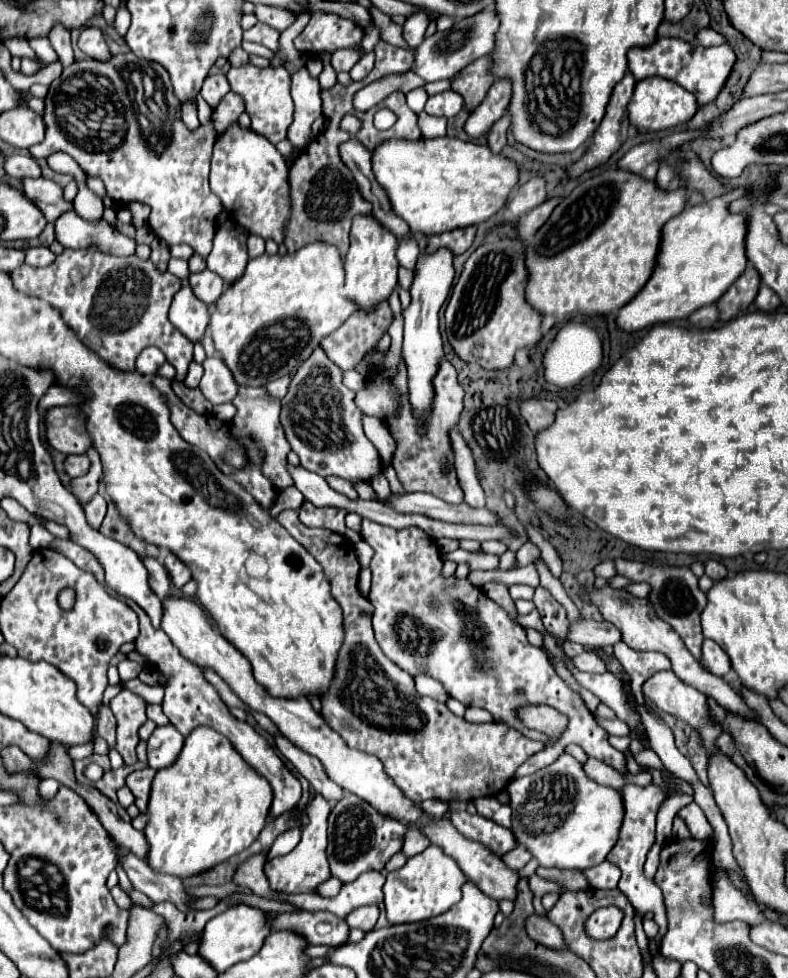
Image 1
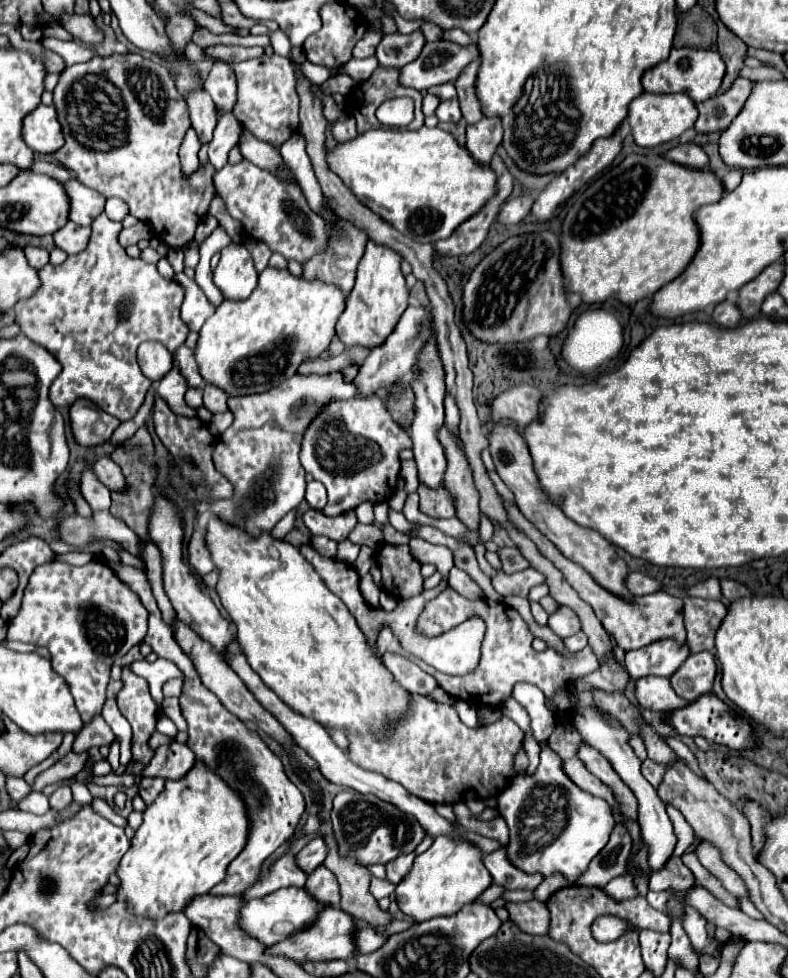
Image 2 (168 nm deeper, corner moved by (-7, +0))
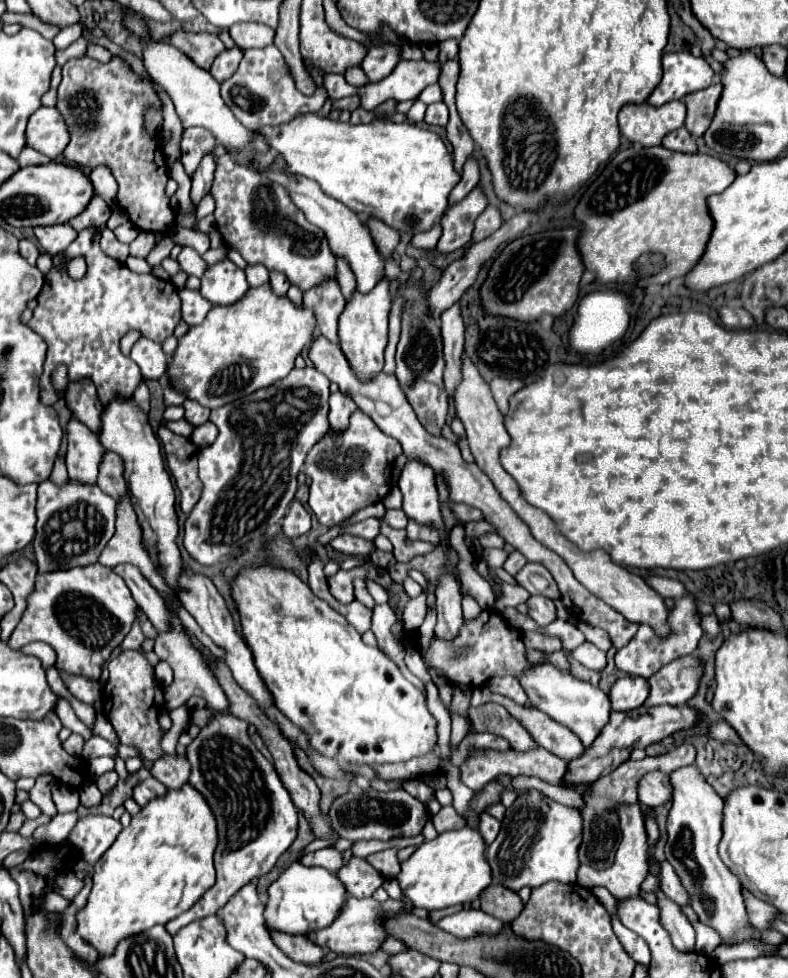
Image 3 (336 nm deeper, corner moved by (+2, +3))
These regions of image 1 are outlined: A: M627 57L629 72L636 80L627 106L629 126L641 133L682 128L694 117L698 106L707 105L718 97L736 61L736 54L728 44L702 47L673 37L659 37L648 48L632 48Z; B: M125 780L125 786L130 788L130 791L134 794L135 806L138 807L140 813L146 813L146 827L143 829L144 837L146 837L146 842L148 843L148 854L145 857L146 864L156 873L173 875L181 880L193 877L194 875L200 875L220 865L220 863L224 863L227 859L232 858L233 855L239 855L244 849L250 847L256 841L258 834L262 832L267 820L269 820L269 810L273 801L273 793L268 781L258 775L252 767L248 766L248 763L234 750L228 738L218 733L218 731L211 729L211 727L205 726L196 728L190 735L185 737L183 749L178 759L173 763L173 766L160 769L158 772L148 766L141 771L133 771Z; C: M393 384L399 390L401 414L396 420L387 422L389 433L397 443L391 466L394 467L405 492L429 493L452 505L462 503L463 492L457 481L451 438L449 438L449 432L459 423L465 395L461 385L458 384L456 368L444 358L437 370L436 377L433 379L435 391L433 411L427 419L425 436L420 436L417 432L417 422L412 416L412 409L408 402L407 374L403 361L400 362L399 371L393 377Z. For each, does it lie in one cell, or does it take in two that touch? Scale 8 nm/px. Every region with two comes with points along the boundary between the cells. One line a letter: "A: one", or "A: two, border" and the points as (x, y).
A: two, border (636, 82), (650, 76), (660, 76), (677, 82), (693, 95), (699, 105)
B: two, border (157, 772), (150, 786), (146, 812)
C: one

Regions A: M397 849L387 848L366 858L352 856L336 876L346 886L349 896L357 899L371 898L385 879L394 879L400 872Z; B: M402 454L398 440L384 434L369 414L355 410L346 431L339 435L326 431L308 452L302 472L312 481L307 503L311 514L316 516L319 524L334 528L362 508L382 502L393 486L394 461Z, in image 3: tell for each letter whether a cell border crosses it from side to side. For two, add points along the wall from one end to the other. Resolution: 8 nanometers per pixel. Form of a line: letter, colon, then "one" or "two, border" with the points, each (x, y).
A: two, border (366, 858), (375, 869), (384, 879)
B: one

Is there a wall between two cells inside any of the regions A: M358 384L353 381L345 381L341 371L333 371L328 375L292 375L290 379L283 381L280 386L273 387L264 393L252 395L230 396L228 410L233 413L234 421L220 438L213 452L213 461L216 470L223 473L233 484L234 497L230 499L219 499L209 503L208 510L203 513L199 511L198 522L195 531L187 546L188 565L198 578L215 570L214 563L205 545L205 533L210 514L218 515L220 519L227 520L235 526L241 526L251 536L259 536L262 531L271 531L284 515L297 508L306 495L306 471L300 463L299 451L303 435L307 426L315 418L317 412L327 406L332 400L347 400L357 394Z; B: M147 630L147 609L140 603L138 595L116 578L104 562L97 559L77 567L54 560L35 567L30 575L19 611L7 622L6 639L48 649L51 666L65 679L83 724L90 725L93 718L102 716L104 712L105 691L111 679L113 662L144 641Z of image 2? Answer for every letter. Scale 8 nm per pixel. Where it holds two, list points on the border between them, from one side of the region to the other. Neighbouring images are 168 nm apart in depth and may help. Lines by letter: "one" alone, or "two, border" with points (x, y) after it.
A: one
B: one

